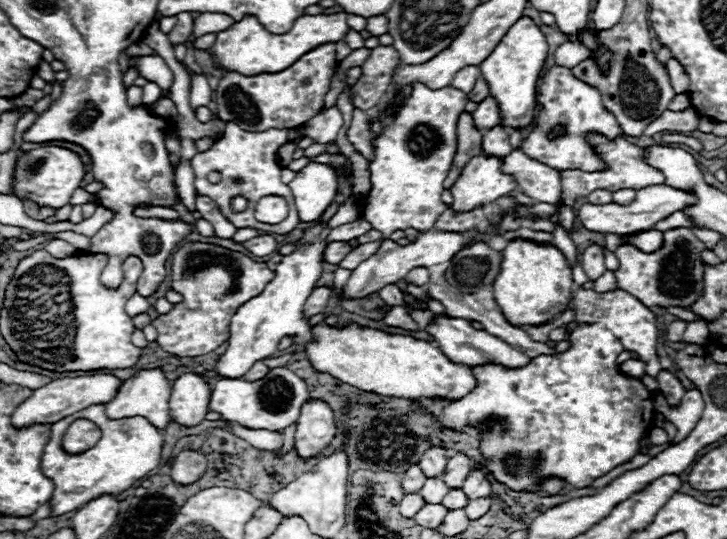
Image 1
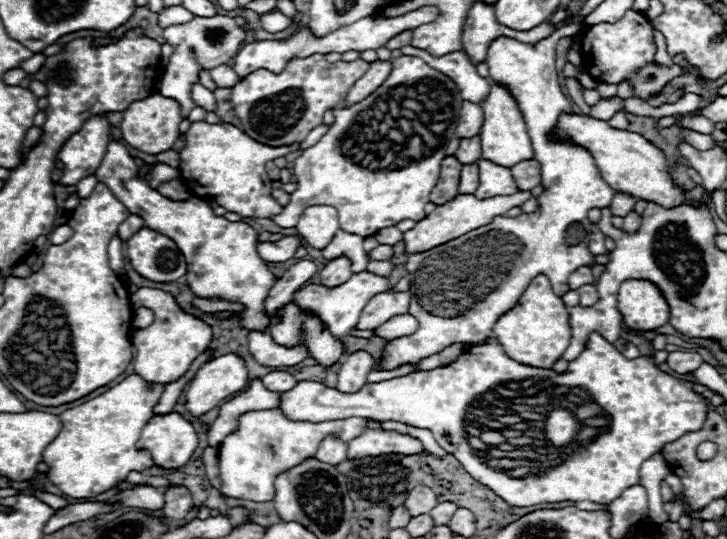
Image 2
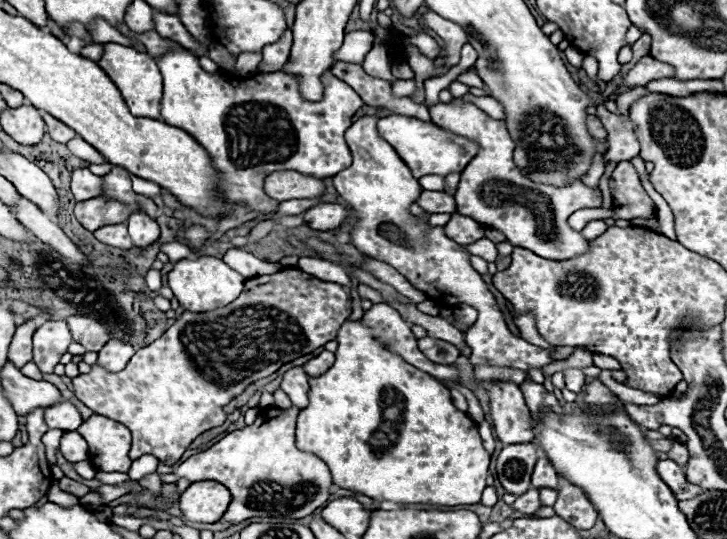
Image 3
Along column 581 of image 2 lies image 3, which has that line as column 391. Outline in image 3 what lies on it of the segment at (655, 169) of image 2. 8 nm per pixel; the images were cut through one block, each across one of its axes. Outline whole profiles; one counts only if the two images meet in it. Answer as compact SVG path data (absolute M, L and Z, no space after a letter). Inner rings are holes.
M392 114L386 118L378 120L378 132L380 136L390 142L390 146L398 152L398 156L406 162L406 166L412 170L416 178L426 176L426 174L436 174L436 176L448 176L452 172L462 172L464 166L478 154L478 144L452 134L448 130L442 130L442 126L434 126L434 122L422 122L412 116L402 116L402 114Z

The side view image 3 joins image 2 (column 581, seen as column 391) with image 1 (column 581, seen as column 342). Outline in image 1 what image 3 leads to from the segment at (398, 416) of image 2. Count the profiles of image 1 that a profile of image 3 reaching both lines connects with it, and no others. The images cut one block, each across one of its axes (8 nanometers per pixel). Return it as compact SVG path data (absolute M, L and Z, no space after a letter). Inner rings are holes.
M578 324L572 332L572 346L566 352L556 356L534 356L528 366L520 368L506 368L500 364L470 366L478 382L470 394L460 400L432 398L432 402L428 406L422 404L422 408L442 426L456 432L464 430L466 424L478 428L484 470L510 490L532 492L540 480L548 476L564 478L574 488L586 488L612 468L630 462L640 450L640 440L650 426L654 426L654 398L640 378L620 370L620 364L616 362L620 352L624 352L624 346L608 330L598 324ZM490 416L496 416L502 422L490 424Z

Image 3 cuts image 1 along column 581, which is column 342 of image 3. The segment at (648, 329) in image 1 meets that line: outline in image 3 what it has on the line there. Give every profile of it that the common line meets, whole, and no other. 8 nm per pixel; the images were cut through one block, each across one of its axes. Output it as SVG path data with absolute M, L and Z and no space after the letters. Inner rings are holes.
M282 268L276 274L254 276L246 282L244 292L232 304L210 312L182 312L164 336L138 350L124 370L110 374L100 366L94 366L90 374L72 378L74 394L96 414L116 420L132 432L132 460L152 454L162 464L172 466L196 436L224 424L226 412L222 408L242 394L248 384L266 378L282 364L336 340L336 334L350 312L350 296L340 284L318 280L298 268Z

